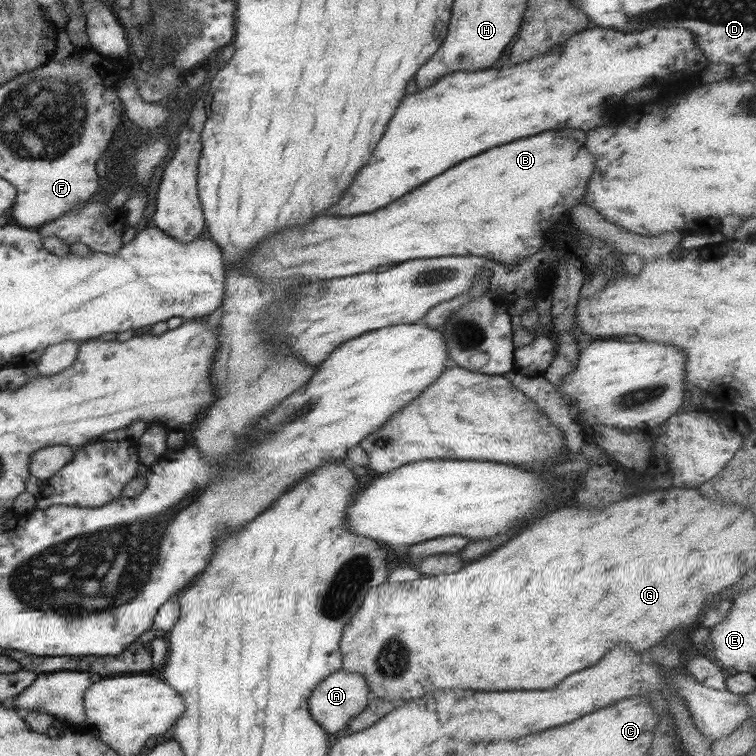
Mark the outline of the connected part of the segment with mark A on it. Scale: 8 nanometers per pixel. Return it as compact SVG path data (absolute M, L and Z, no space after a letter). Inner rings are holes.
M338 670L326 676L311 691L311 696L308 696L307 699L307 708L310 717L330 737L331 734L345 729L349 720L356 718L358 714L364 711L368 694L369 692L362 676L359 676L356 672Z

